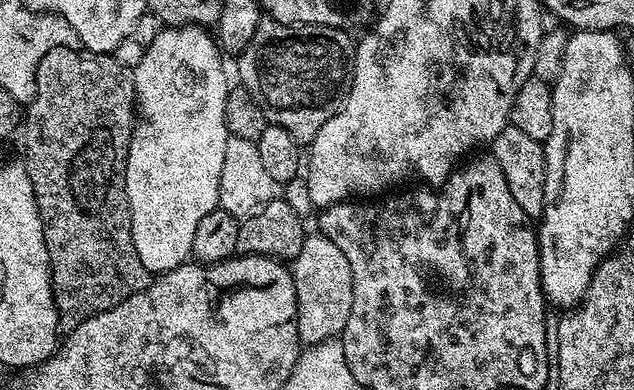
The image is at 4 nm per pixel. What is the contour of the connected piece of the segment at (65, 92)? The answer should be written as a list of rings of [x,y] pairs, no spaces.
[[[56,47],[51,49],[39,61],[37,70],[37,92],[32,101],[27,104],[23,115],[23,131],[25,127],[25,156],[23,162],[26,169],[32,171],[31,180],[36,183],[37,195],[40,195],[41,210],[44,211],[45,224],[48,232],[45,234],[45,244],[49,254],[49,272],[53,278],[53,300],[57,303],[57,313],[62,320],[80,321],[89,319],[92,315],[103,313],[115,305],[119,305],[127,297],[145,291],[151,282],[151,272],[139,261],[139,253],[135,253],[135,245],[131,241],[131,213],[119,207],[129,207],[127,189],[125,188],[125,162],[129,156],[129,142],[133,136],[133,124],[137,115],[137,94],[133,80],[133,68],[119,65],[113,54],[100,55],[81,47]]]

